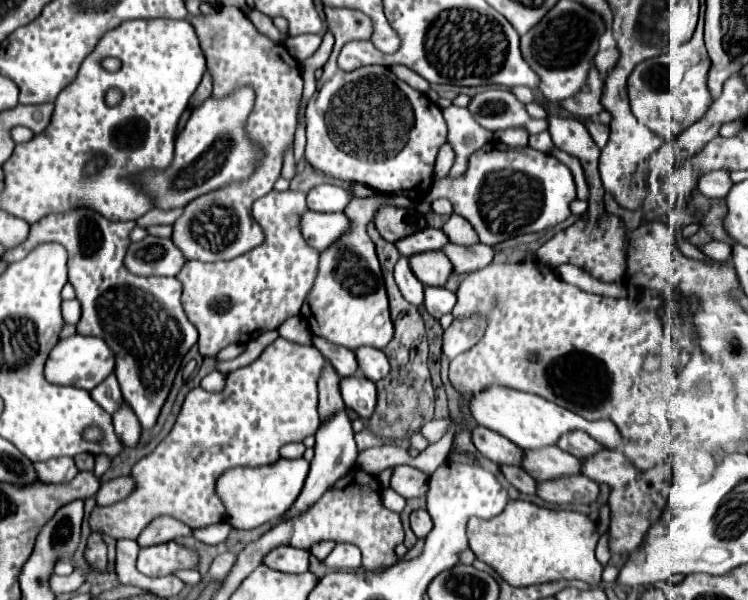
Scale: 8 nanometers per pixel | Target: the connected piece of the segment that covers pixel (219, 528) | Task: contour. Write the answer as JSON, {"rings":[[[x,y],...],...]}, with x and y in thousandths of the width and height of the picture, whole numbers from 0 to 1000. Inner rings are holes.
{"rings":[[[297,868],[297,872],[286,872],[286,875],[278,875],[278,878],[259,882],[257,892],[259,892],[265,902],[273,902],[273,905],[278,905],[278,908],[289,908],[289,905],[302,902],[307,882],[310,882],[310,878],[307,878],[302,868]]]}

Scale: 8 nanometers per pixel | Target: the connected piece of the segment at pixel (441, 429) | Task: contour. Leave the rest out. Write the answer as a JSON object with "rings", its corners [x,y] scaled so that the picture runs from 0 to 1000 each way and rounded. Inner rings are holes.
{"rings":[[[580,698],[580,702],[570,705],[570,708],[561,715],[561,722],[564,722],[564,725],[567,725],[567,732],[578,742],[578,738],[583,738],[583,735],[596,722],[599,708],[602,708],[602,698],[591,698],[591,702]]]}

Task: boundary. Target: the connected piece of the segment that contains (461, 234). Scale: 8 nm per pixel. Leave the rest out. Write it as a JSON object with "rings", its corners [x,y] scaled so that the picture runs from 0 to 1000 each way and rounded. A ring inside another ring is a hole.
{"rings":[[[604,358],[604,362],[599,365],[599,372],[594,375],[591,385],[599,392],[602,405],[620,408],[620,412],[628,412],[628,408],[636,408],[636,405],[639,405],[639,392],[636,392],[636,385],[631,382],[631,375],[628,375],[623,365],[612,362],[612,358]]]}

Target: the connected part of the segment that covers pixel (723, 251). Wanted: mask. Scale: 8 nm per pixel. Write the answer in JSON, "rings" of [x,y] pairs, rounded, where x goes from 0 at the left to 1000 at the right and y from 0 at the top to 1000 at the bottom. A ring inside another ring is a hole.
{"rings":[[[949,402],[944,408],[936,408],[933,415],[955,435],[973,435],[979,425],[979,412],[973,405],[965,405],[965,402]]]}

